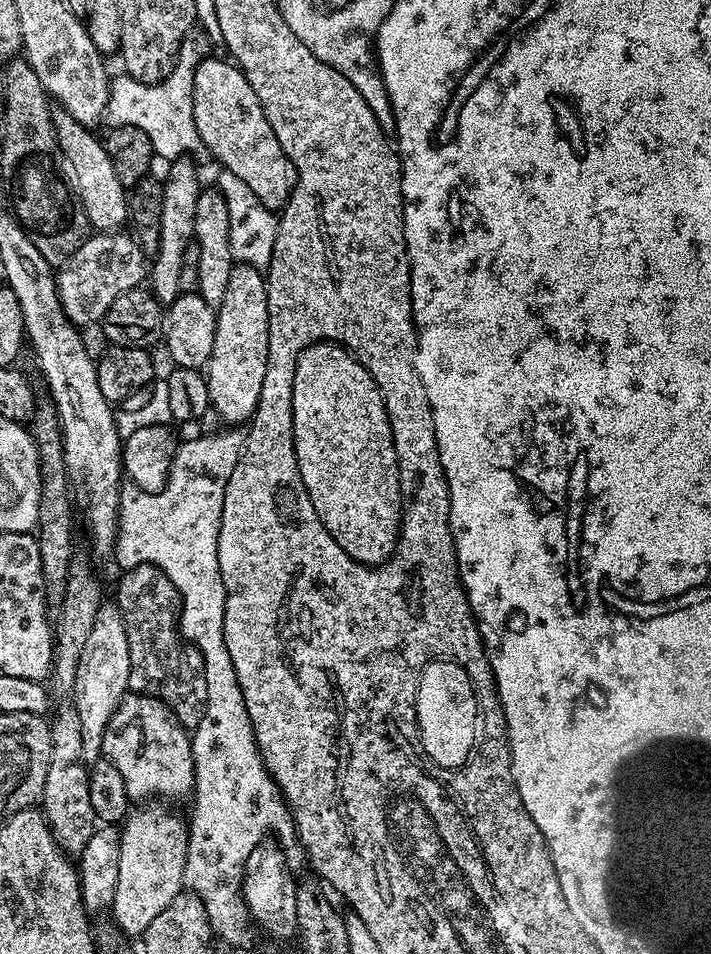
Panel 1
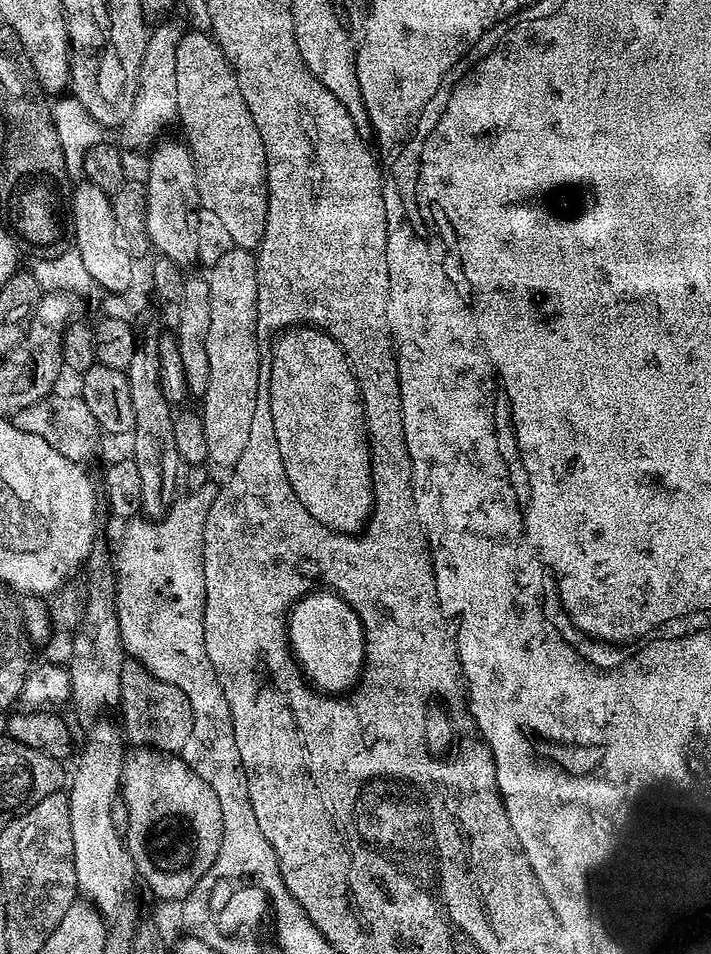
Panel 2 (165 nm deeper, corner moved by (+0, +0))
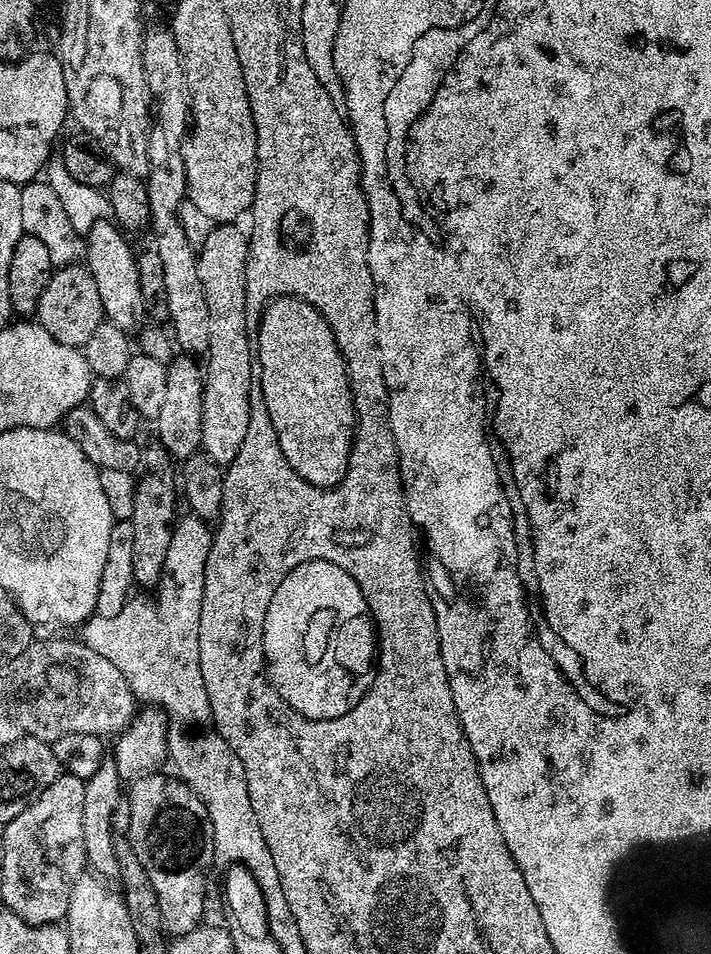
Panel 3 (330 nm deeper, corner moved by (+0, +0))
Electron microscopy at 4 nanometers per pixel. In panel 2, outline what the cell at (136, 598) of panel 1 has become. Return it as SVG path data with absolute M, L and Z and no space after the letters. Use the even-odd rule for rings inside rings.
M139 662L122 670L118 708L119 711L124 711L125 729L128 727L132 732L141 732L142 735L149 736L152 739L149 741L155 742L161 749L183 749L184 743L190 738L192 729L190 698L179 685L158 678Z

